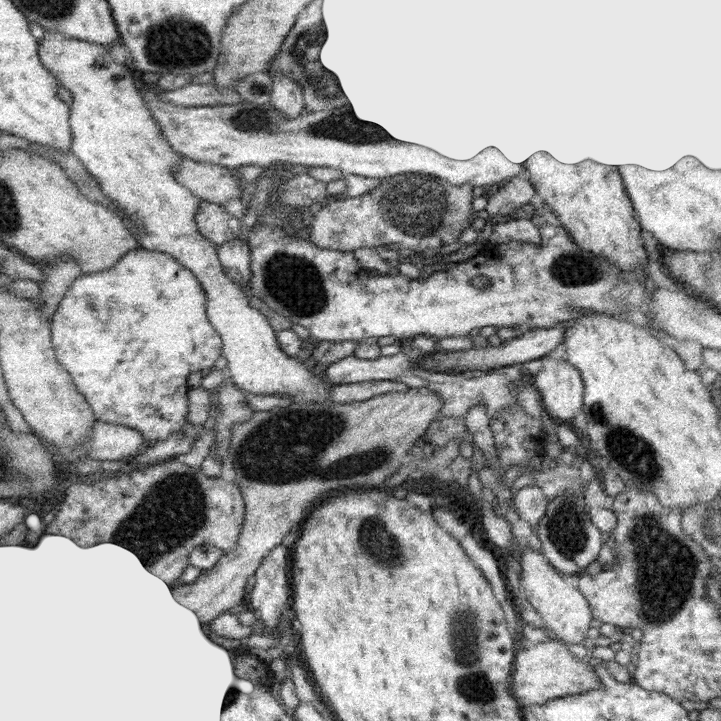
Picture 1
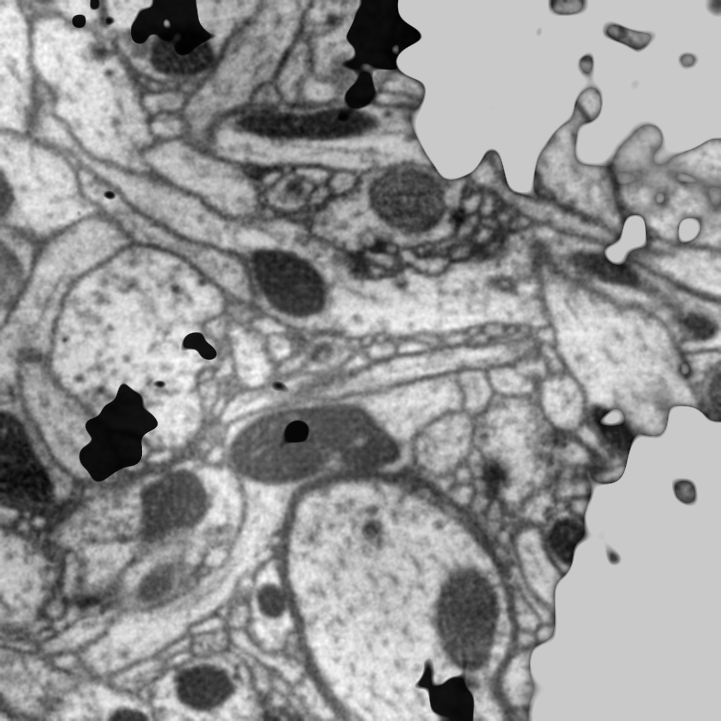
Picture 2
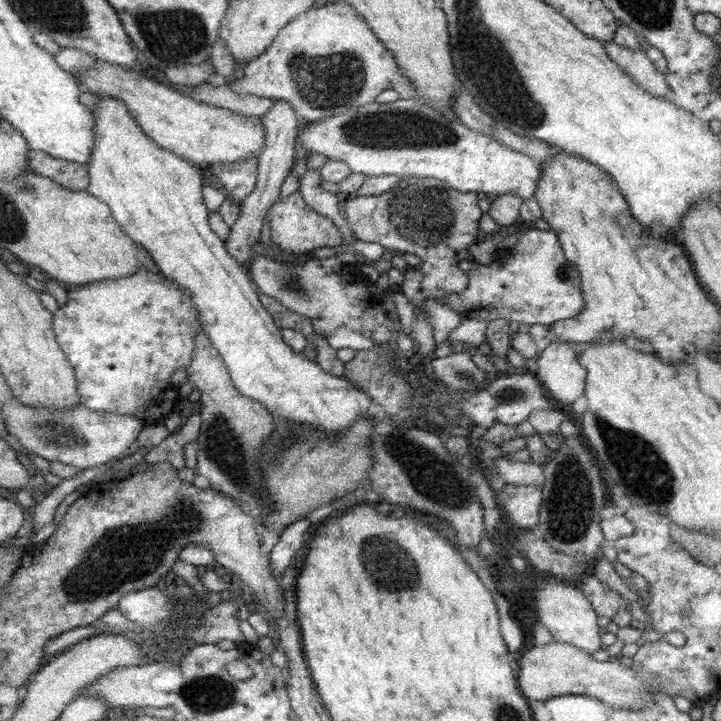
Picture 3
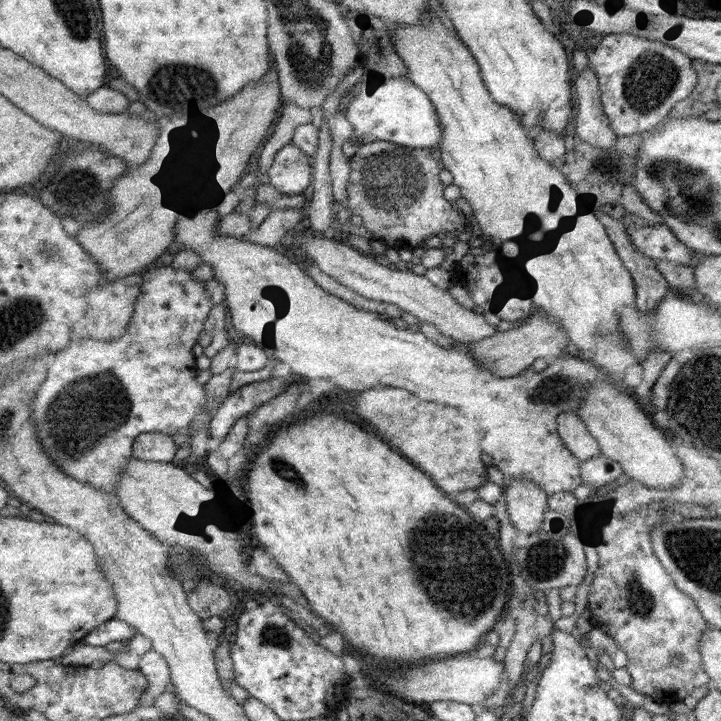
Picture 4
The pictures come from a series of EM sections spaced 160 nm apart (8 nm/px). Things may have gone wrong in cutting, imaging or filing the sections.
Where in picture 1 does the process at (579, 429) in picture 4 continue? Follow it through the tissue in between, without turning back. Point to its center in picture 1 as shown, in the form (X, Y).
(559, 385)

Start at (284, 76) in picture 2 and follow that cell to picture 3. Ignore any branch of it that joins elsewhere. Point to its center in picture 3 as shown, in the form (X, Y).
(281, 124)

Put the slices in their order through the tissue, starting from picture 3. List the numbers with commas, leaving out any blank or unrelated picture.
3, 1, 2, 4

